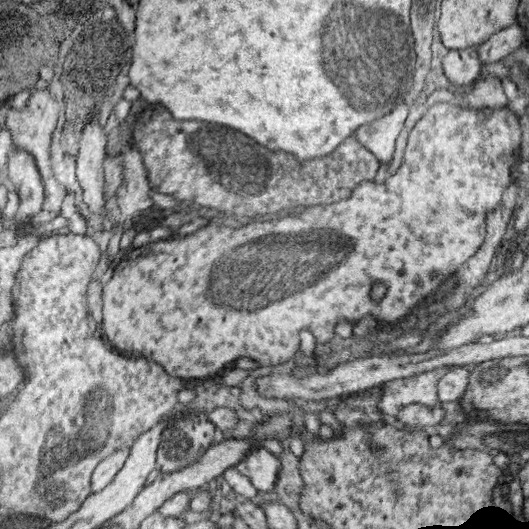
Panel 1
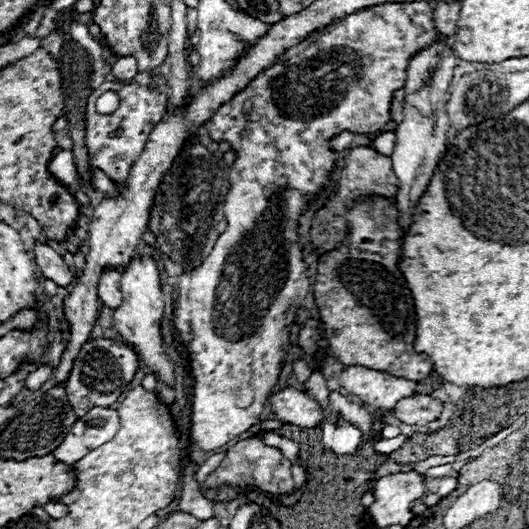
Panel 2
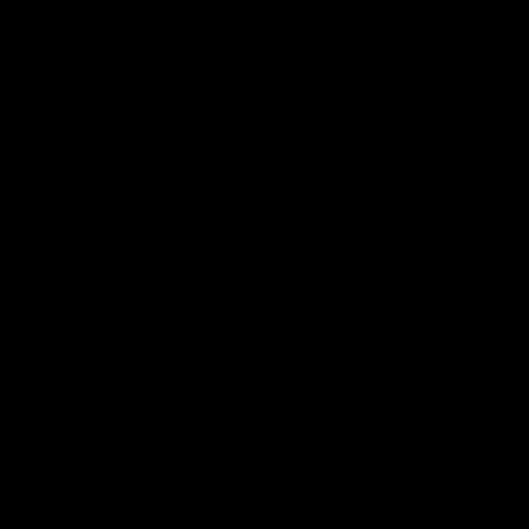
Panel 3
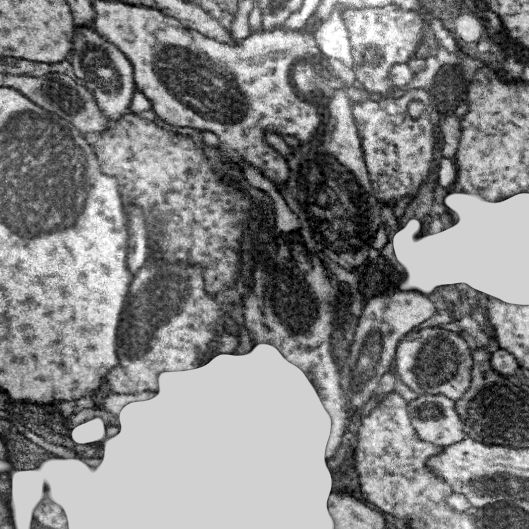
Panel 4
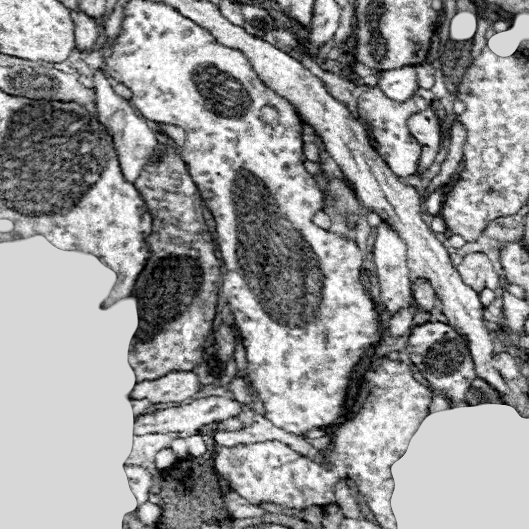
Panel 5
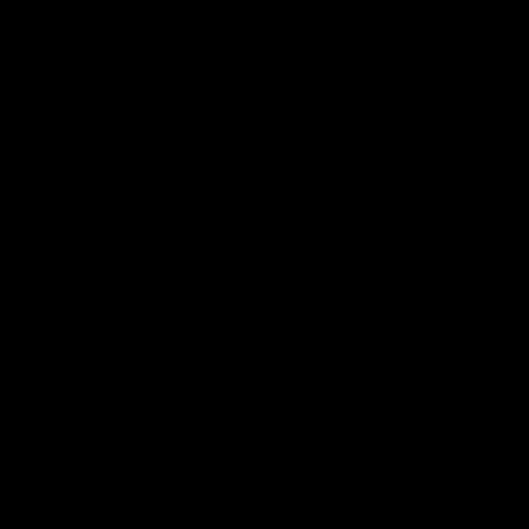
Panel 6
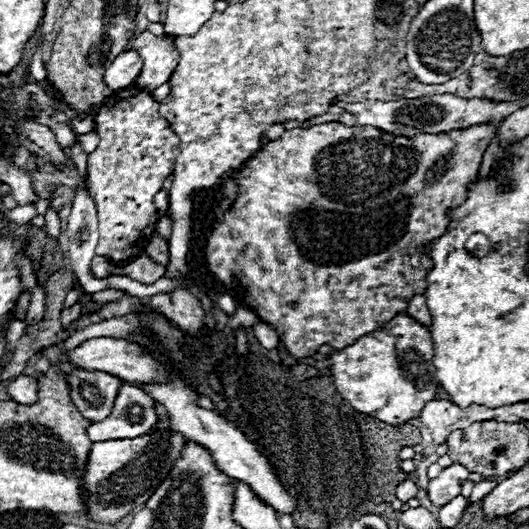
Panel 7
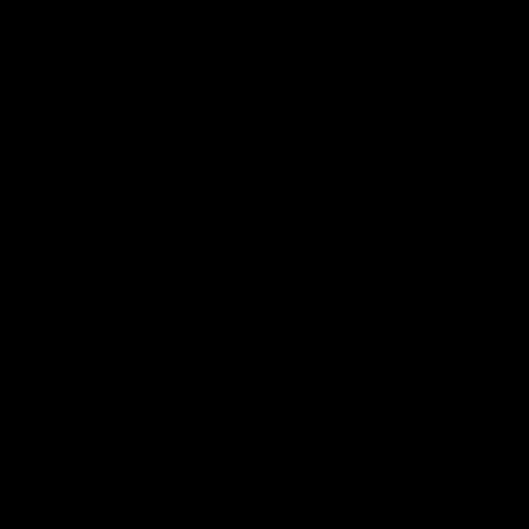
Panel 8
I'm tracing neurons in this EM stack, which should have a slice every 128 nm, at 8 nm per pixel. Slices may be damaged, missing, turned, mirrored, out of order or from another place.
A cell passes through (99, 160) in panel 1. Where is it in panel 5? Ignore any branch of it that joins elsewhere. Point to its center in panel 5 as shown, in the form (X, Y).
(186, 420)

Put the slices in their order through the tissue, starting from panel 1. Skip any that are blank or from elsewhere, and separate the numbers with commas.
1, 5, 2, 4, 7

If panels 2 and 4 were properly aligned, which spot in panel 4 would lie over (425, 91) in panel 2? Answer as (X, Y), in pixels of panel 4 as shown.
(108, 88)

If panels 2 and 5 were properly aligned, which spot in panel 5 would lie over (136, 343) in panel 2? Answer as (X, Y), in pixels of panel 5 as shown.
(402, 329)

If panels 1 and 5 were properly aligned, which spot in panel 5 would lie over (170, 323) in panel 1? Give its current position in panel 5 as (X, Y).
(327, 349)

